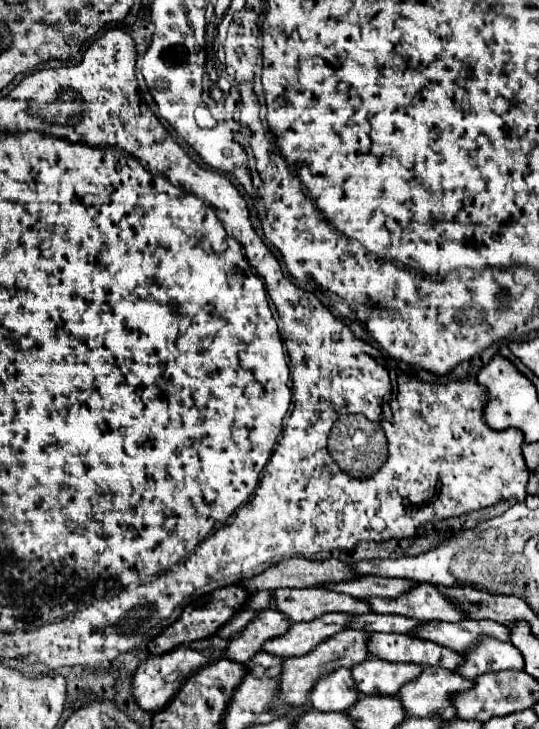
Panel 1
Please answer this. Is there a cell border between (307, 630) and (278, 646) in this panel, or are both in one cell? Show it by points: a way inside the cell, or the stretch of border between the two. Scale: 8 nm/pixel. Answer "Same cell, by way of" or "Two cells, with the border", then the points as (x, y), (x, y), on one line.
Same cell, by way of (294, 640)

